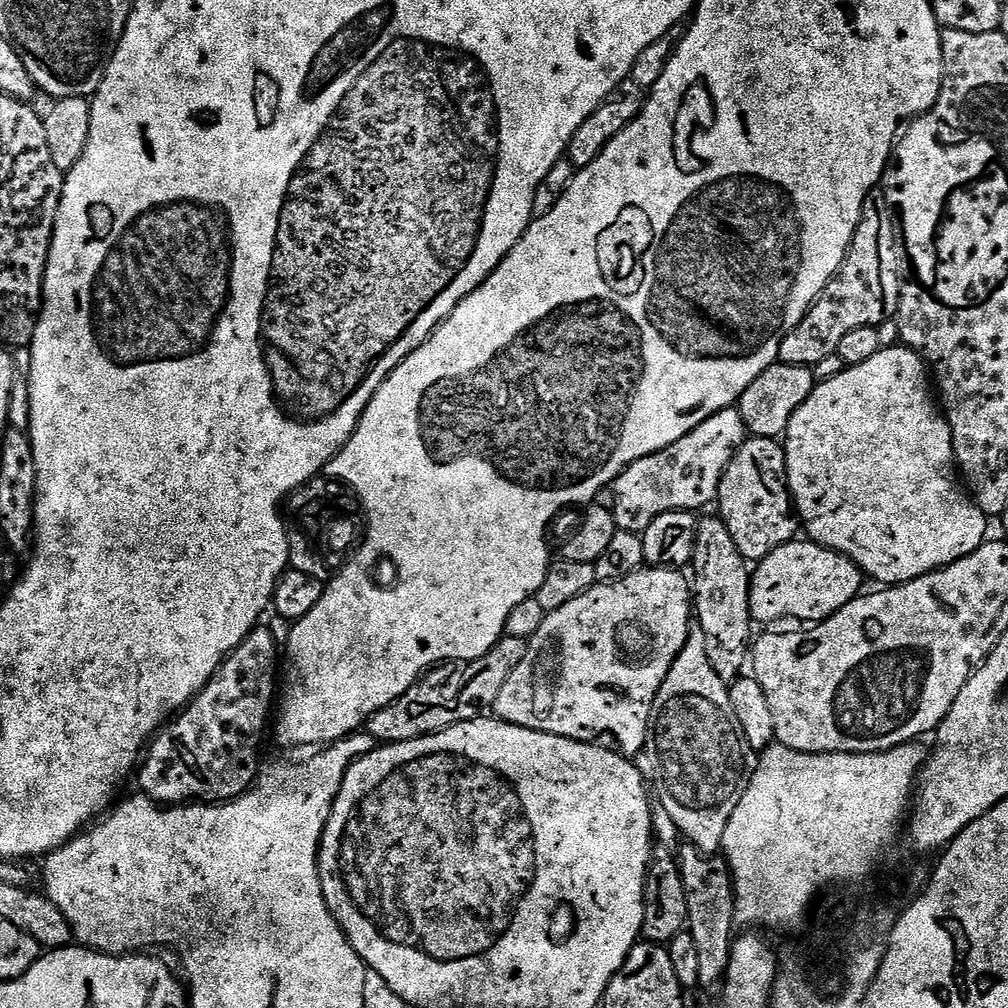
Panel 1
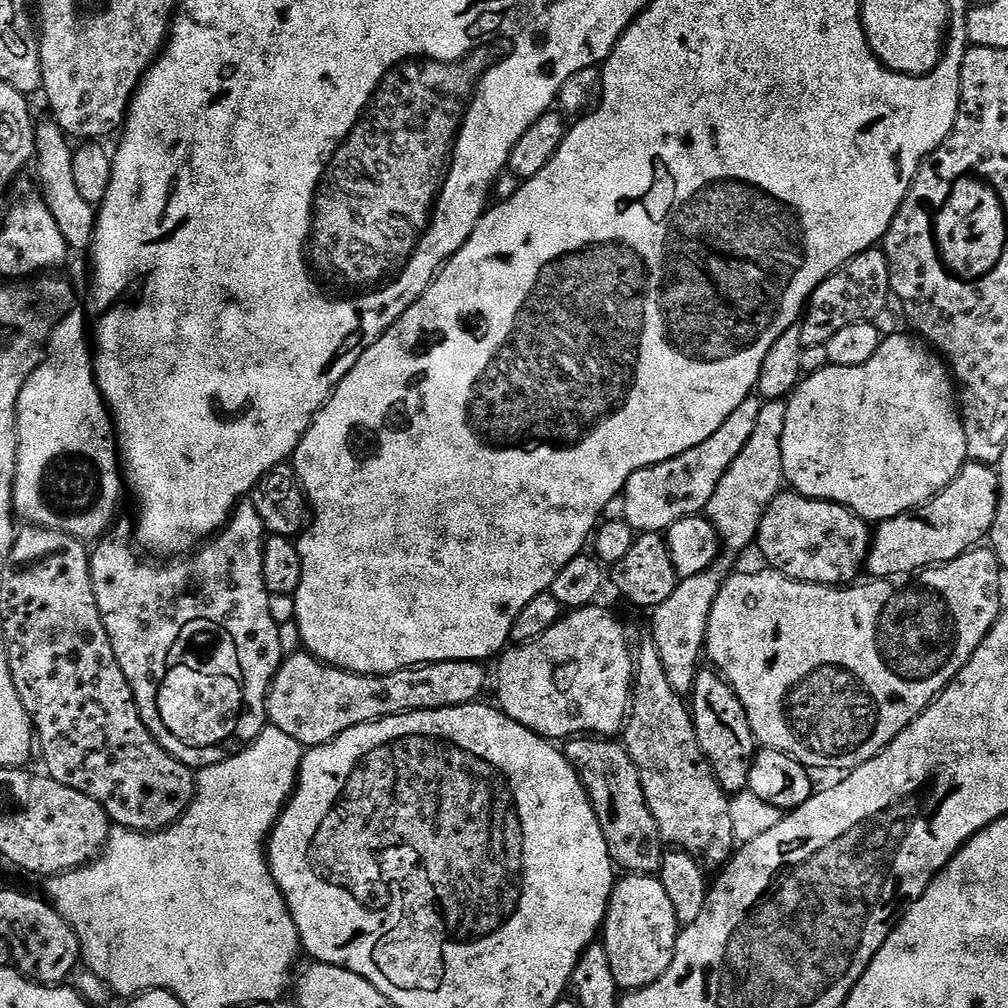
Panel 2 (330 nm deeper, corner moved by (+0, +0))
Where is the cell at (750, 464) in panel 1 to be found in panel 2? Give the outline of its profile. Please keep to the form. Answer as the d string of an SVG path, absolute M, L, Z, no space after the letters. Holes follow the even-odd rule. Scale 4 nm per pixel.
M782 490L770 502L766 514L762 514L760 529L756 535L755 547L760 548L764 560L773 572L781 572L791 580L801 580L807 584L826 584L829 586L848 586L857 579L859 572L865 571L868 551L872 545L873 529L869 521L863 520L846 506L829 500L806 498L791 490Z

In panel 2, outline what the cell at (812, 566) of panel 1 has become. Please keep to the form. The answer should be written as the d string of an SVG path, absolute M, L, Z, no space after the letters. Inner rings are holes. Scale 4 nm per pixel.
M975 462L965 463L964 469L940 491L934 499L928 500L913 512L903 512L889 520L879 521L872 534L872 545L868 551L866 572L869 577L878 580L907 578L915 573L923 572L926 568L934 568L938 564L949 564L963 552L971 552L981 543L980 540L992 531L992 523L1000 501L1000 477L995 467Z

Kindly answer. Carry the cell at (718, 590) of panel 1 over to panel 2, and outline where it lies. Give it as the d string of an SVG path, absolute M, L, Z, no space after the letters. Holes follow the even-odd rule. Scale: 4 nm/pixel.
M704 667L697 671L696 687L690 693L690 711L696 727L696 741L710 762L722 790L735 794L745 791L750 782L752 758L758 751L756 735L752 733L750 718L746 718L746 710L738 694L719 672Z

